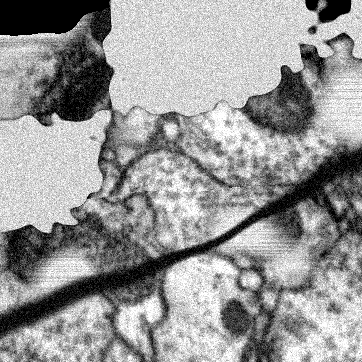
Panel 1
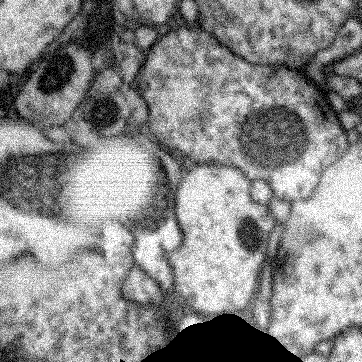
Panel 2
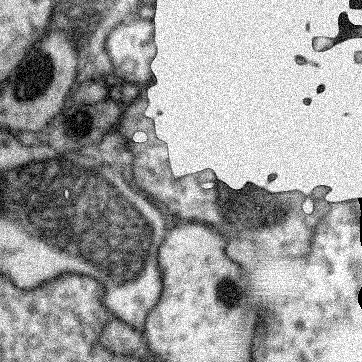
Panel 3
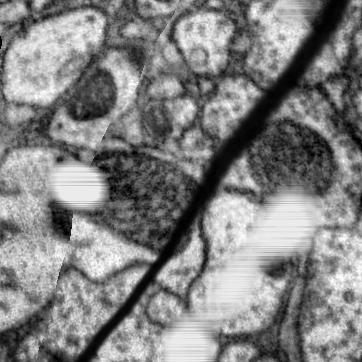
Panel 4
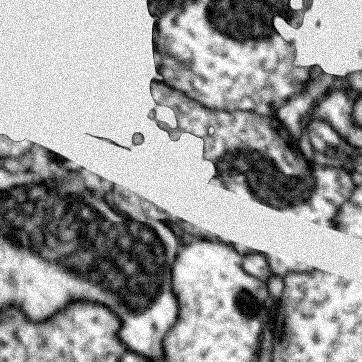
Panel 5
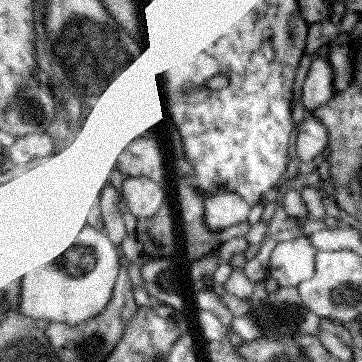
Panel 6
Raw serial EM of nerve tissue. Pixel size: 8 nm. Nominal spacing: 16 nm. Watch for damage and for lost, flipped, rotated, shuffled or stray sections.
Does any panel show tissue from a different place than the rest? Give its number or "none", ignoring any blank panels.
6

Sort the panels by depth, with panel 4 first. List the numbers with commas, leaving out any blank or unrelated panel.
4, 3, 5, 1, 2

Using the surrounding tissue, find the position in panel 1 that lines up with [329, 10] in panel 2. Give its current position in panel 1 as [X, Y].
[315, 146]

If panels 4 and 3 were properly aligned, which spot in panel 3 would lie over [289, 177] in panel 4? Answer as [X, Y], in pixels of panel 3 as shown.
[250, 210]

